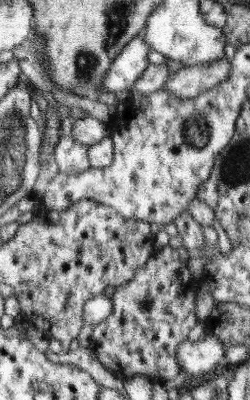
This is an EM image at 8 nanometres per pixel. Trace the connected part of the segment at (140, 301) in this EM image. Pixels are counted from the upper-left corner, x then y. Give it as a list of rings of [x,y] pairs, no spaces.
[[[170,245],[161,248],[160,253],[148,259],[134,278],[118,285],[112,294],[112,313],[102,322],[94,325],[94,332],[89,341],[89,349],[104,367],[122,380],[135,375],[148,375],[148,379],[164,381],[177,377],[182,371],[178,357],[178,347],[188,338],[188,332],[196,326],[198,316],[194,312],[194,290],[188,286],[193,276],[188,266],[180,260],[178,251]]]

